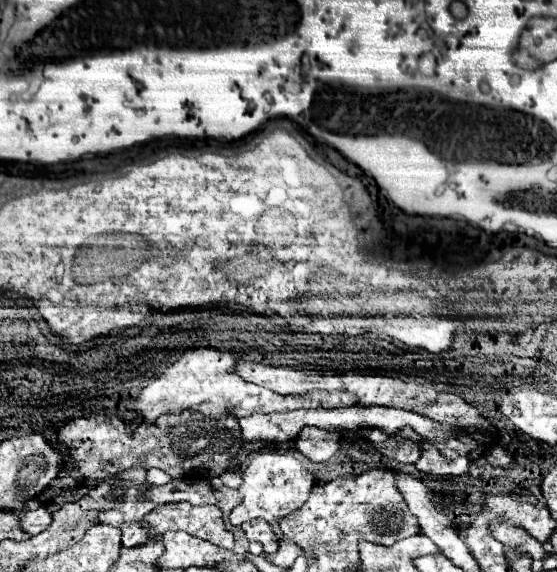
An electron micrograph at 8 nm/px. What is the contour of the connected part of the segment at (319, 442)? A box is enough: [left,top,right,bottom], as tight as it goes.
[296,427,340,463]

